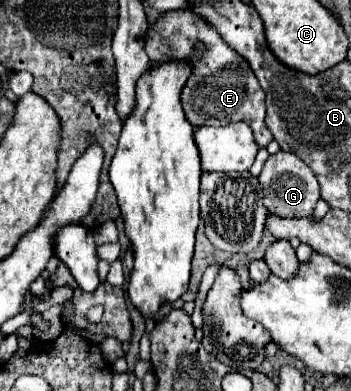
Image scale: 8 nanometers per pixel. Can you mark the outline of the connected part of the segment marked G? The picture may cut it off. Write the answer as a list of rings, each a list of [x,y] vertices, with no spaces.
[[[276,152],[272,154],[260,176],[258,176],[262,194],[264,194],[264,206],[268,214],[280,216],[280,218],[308,218],[314,212],[316,202],[320,200],[320,186],[312,170],[292,152]]]

